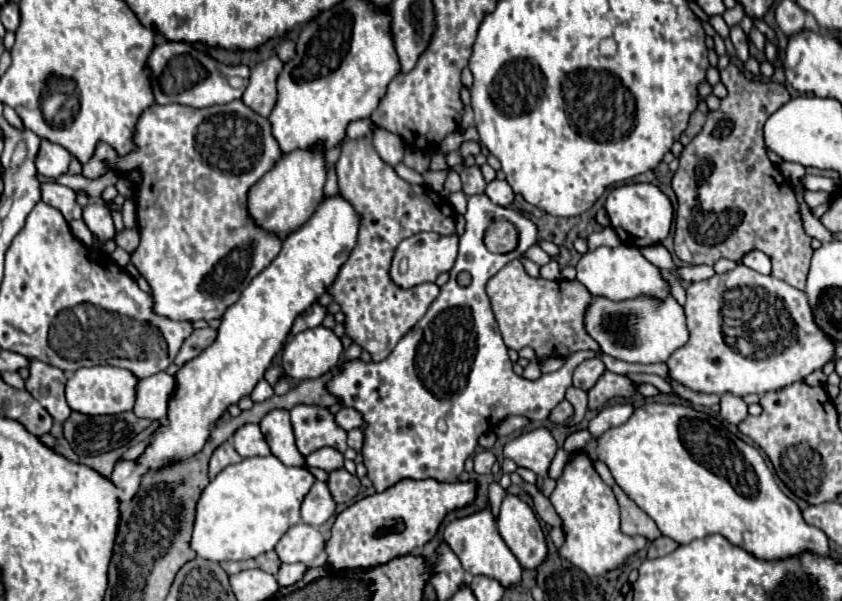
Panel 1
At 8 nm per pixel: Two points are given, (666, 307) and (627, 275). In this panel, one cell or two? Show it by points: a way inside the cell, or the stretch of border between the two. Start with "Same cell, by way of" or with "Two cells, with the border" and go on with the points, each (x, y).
Two cells, with the border (591, 296), (605, 296), (610, 298), (610, 300), (622, 301), (636, 298), (636, 296), (642, 294), (665, 298), (670, 293)

